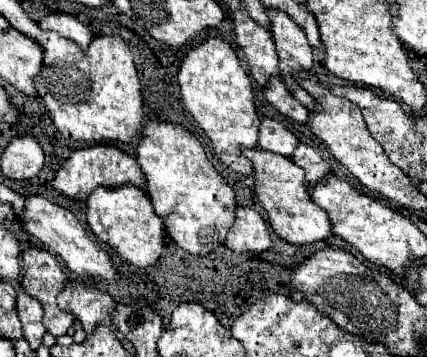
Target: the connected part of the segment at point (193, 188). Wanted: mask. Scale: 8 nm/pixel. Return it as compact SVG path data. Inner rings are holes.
M149 120L141 130L135 156L147 178L147 194L153 208L163 218L171 240L199 256L221 246L235 220L235 192L211 166L199 140L181 124Z

